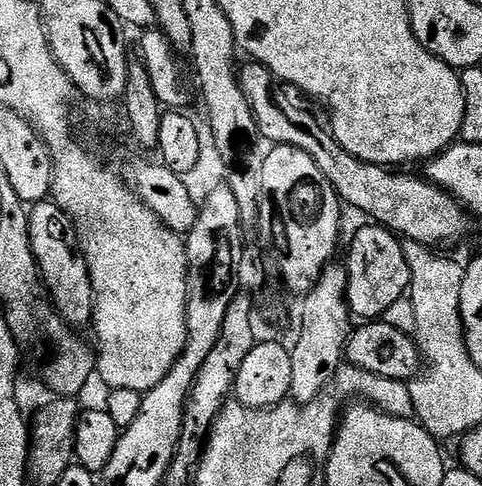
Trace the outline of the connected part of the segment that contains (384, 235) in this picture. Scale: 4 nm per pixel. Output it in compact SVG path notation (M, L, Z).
M365 224L369 225L363 226L349 245L349 282L345 303L354 318L381 319L384 318L387 307L391 307L391 303L402 300L408 294L409 281L413 276L409 270L402 238L384 225Z

